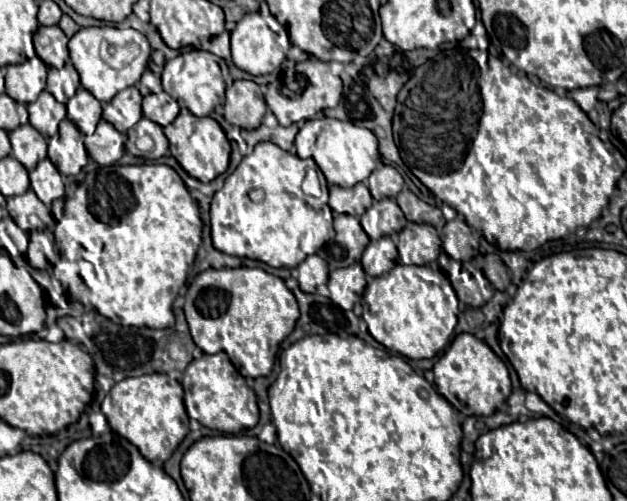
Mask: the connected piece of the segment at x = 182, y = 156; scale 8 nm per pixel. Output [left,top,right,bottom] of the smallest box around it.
[165,109,231,183]

